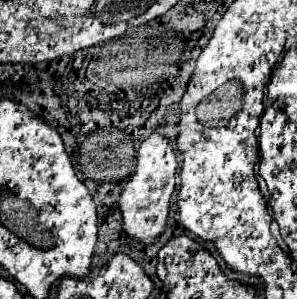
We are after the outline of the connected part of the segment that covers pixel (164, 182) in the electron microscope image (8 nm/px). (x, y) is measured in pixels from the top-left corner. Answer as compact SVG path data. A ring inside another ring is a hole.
M163 126L153 128L151 136L143 140L139 152L137 152L137 170L131 176L131 180L125 184L119 200L119 208L123 214L123 230L137 240L151 242L155 236L159 236L165 228L167 214L169 214L169 198L175 188L175 170L177 160L175 152L169 144L169 138L161 134Z

